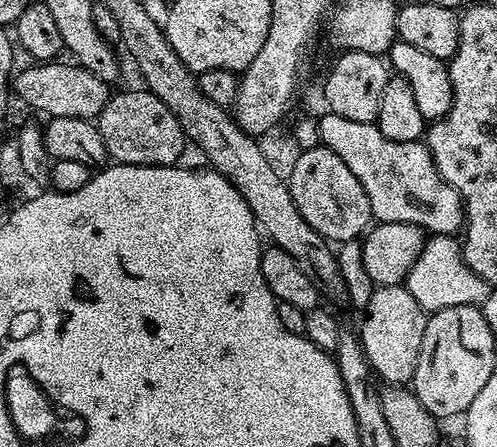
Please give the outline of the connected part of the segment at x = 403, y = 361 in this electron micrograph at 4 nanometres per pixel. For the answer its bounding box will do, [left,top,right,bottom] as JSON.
[358,284,428,385]

